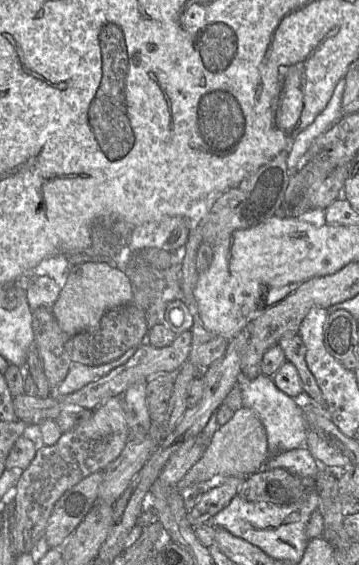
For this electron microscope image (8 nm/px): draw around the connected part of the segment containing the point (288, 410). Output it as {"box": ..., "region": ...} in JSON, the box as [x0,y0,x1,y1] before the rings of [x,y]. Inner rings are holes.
{"box":[241,374,307,454],"region":[[[260,374],[254,379],[242,377],[241,390],[243,406],[254,410],[259,416],[267,434],[270,454],[278,454],[296,448],[306,448],[307,421],[295,398],[281,391],[273,376]]]}

